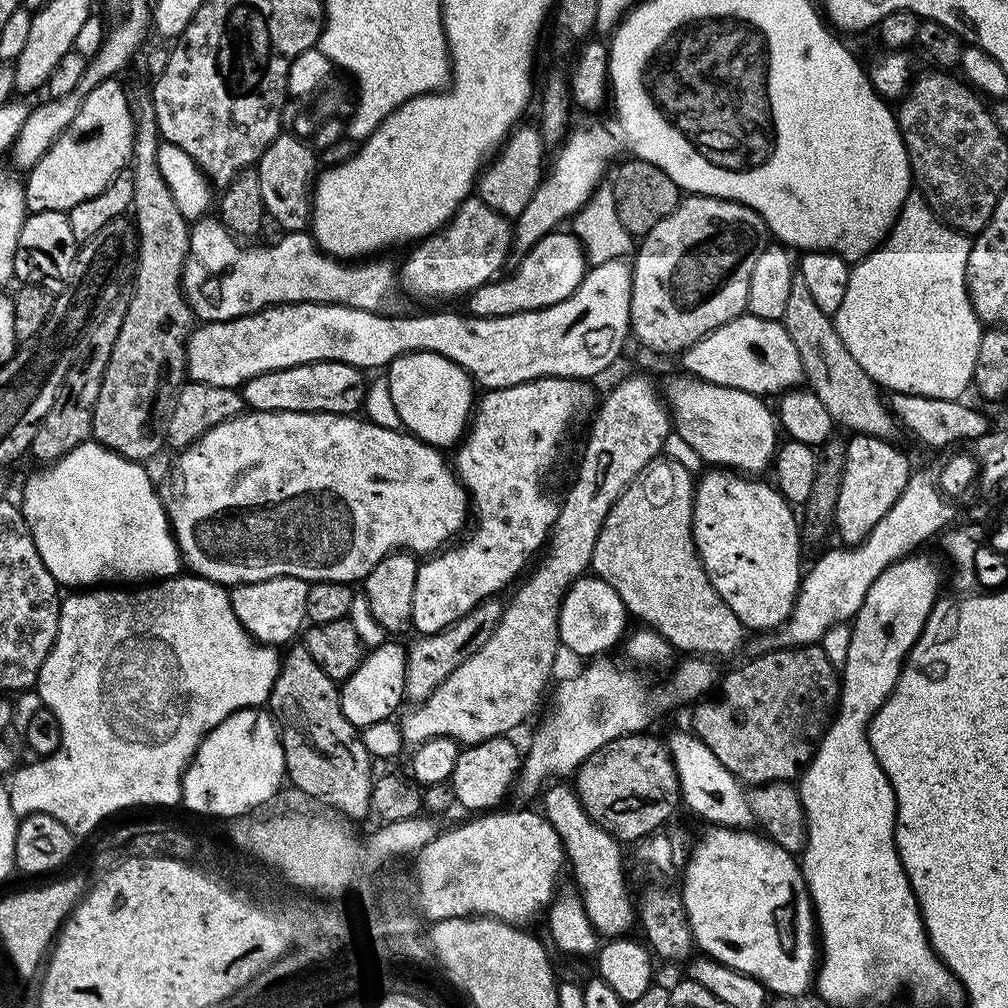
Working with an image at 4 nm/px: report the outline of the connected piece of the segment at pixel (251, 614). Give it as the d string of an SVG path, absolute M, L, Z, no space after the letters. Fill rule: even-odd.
M279 576L262 582L237 584L230 595L234 614L238 614L238 622L252 636L253 640L269 646L287 645L301 635L308 615L306 614L306 594L309 581L299 580L293 576Z

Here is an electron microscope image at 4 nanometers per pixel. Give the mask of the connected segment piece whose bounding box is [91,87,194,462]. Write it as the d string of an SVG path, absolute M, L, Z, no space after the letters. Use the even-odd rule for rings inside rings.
M133 87L130 99L132 117L136 123L130 161L130 171L134 182L131 211L136 212L134 223L138 247L134 261L134 279L130 284L132 296L127 297L128 309L122 318L118 339L114 341L114 350L110 353L110 362L102 378L102 390L98 390L98 402L94 404L91 439L128 460L148 462L151 456L159 454L160 447L162 449L165 447L168 413L172 410L177 392L186 383L188 338L194 331L192 307L188 305L182 287L190 222L184 217L182 210L178 210L178 202L174 202L174 194L170 194L170 186L166 186L166 180L162 178L162 170L158 170L158 146L162 143L162 137L156 125L154 102L149 89Z

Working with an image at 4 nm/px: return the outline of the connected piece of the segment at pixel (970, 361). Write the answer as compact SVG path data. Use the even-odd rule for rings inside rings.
M909 194L902 206L899 218L896 219L896 225L888 234L888 239L880 247L875 248L871 254L863 256L851 265L850 286L846 286L846 294L842 294L842 306L838 306L834 321L846 349L850 350L855 361L861 364L862 370L878 382L881 389L888 388L889 393L909 392L926 398L959 400L965 395L963 392L970 388L974 374L974 358L978 358L978 342L982 331L980 319L977 318L976 311L972 309L966 286L966 262L971 249L972 240L965 233L957 232L955 228L949 228L947 224L940 223L939 218L932 213L932 209L929 208L923 196Z

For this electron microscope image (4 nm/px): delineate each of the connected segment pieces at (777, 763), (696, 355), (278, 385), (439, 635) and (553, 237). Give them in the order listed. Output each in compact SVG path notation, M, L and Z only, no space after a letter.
M819 643L774 649L768 653L762 653L760 656L745 659L745 661L745 664L738 665L733 672L728 672L725 676L723 673L722 679L718 684L720 697L717 700L710 700L711 698L708 698L695 705L697 708L692 712L691 731L699 740L706 742L706 746L710 746L710 750L714 753L714 758L718 758L718 762L722 762L722 766L726 766L726 770L730 770L730 774L734 774L736 779L745 786L795 781L800 773L807 768L810 761L812 761L812 756L816 752L817 746L820 745L820 739L824 737L824 731L831 724L832 717L838 707L840 676L838 675L837 665L830 658L826 658L826 650Z
M747 314L706 333L698 342L685 348L679 360L684 367L681 369L689 376L761 398L799 389L805 383L798 349L781 321Z
M323 360L313 364L299 364L250 378L242 386L244 403L253 412L329 412L339 416L359 413L369 385L361 369Z
M496 598L484 600L474 610L470 610L470 614L458 618L458 622L429 636L417 635L416 641L407 645L404 695L409 701L419 702L430 698L430 694L434 694L434 690L438 690L438 686L442 686L442 682L446 682L446 678L450 678L450 674L454 674L454 670L458 670L458 666L466 662L466 658L470 658L475 652L482 650L482 646L486 646L486 638L494 634L504 613L505 605L499 604L500 602Z
M568 230L547 232L538 243L523 253L520 265L503 278L497 278L467 297L467 311L474 316L509 316L519 312L538 310L570 298L584 280L586 257L583 246Z

